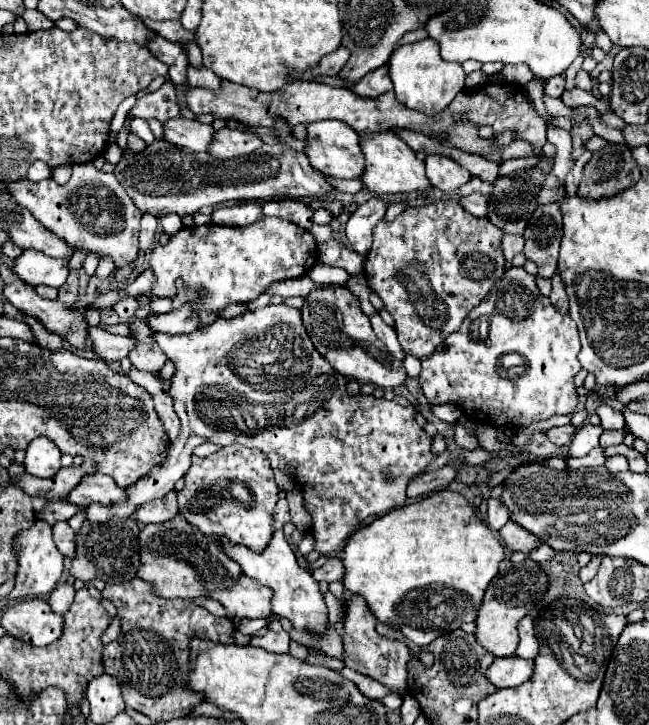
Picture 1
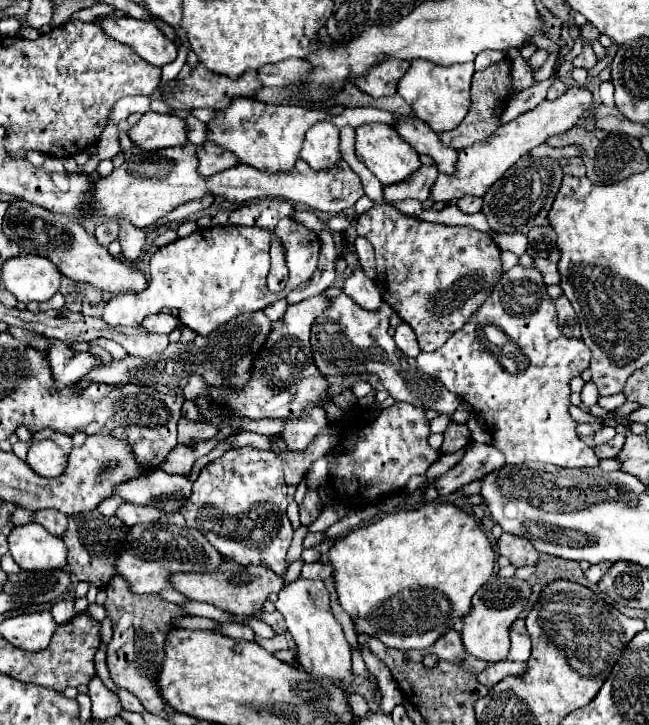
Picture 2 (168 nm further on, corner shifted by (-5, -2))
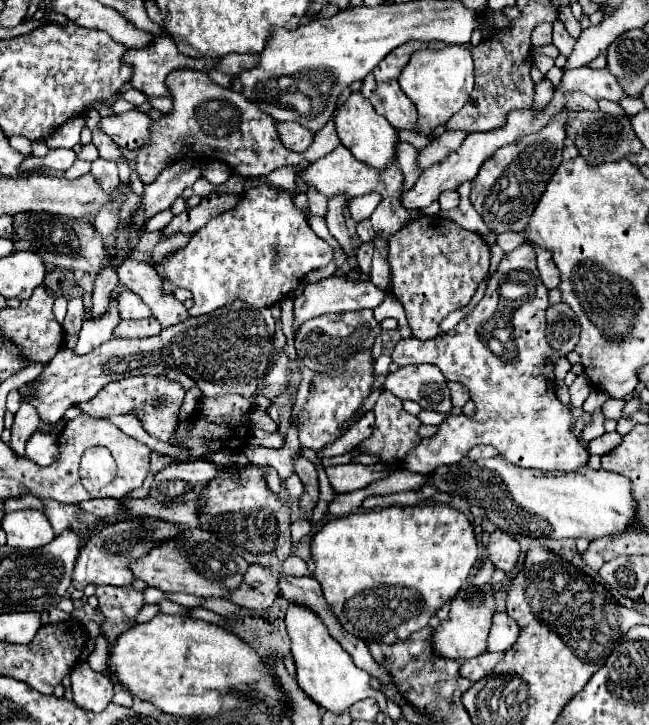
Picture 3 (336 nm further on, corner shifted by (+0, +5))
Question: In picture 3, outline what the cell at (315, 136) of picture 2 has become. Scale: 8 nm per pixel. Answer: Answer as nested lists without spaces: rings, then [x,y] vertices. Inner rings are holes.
[[[279,122],[277,132],[281,136],[281,142],[293,152],[307,150],[313,142],[313,136],[315,136],[309,128],[301,126],[299,122]]]

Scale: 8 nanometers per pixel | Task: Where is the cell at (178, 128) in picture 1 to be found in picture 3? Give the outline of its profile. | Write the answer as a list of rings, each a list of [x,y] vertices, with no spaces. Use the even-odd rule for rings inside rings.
[[[141,110],[101,118],[101,130],[123,150],[139,150],[151,140],[153,118]]]

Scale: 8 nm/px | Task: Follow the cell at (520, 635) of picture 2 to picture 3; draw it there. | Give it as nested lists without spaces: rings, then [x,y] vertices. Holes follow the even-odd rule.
[[[497,612],[491,636],[489,636],[489,652],[507,652],[519,638],[519,624],[507,616],[507,612]]]

